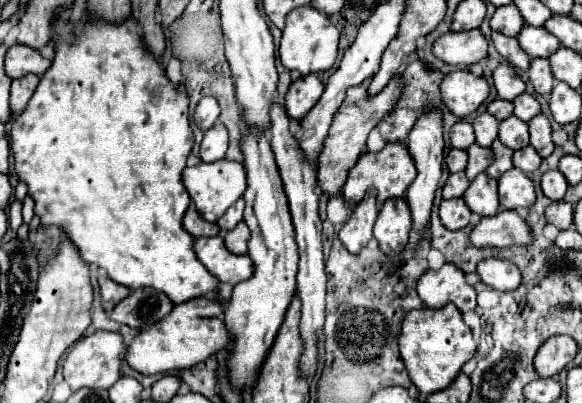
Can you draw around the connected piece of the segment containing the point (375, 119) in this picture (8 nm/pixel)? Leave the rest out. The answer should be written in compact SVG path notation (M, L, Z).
M398 75L376 97L366 95L368 85L370 85L370 81L354 87L354 89L348 89L344 103L340 105L338 113L332 119L328 137L324 139L324 147L318 157L318 187L328 197L338 195L342 191L344 181L346 181L346 171L366 151L368 133L372 131L372 127L376 127L380 123L380 119L384 119L384 115L388 115L388 111L392 109L392 103L396 103L396 95L400 95L400 77Z

